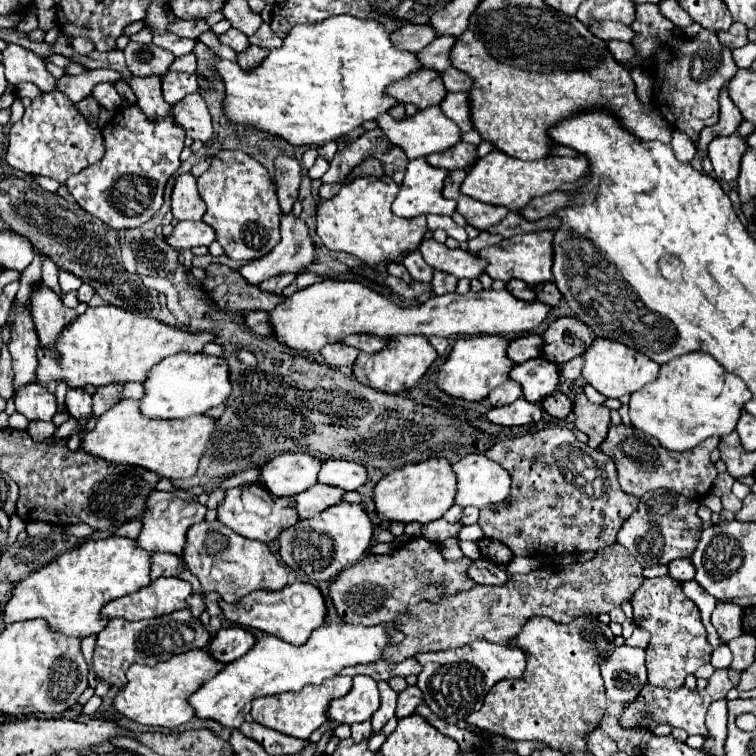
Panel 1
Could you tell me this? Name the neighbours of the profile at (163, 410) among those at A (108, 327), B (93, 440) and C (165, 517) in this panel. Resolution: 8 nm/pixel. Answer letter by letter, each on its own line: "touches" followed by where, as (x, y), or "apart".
A: touches (170, 355)
B: touches (164, 418)
C: apart

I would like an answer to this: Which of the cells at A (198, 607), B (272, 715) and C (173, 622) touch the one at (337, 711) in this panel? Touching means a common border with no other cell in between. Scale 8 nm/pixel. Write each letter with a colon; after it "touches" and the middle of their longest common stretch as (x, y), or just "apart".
A: apart
B: touches (339, 697)
C: apart

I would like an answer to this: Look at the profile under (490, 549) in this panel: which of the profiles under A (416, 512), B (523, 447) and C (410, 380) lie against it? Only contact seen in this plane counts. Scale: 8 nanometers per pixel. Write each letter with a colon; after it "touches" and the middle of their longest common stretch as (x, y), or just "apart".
A: apart
B: touches (502, 543)
C: apart

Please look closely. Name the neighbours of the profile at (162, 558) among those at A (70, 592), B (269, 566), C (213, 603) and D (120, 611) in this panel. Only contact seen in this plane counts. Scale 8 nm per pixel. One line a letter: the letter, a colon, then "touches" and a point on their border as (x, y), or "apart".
A: touches (150, 567)
B: touches (185, 561)
C: apart
D: touches (166, 576)

